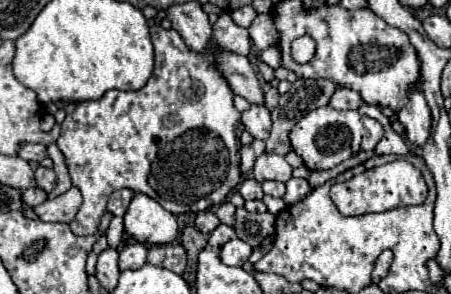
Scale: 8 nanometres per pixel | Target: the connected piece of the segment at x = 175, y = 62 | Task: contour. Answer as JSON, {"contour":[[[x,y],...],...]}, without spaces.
{"contour":[[[154,25],[150,27],[150,37],[154,43],[156,65],[150,81],[142,89],[108,91],[98,101],[82,101],[78,103],[74,113],[66,115],[62,123],[62,133],[56,143],[66,159],[72,185],[80,189],[84,199],[78,215],[70,223],[74,235],[94,233],[98,229],[98,219],[106,211],[106,201],[110,193],[126,187],[136,191],[124,215],[126,231],[138,243],[148,243],[148,245],[170,243],[178,237],[178,223],[174,215],[188,211],[206,211],[218,203],[224,203],[226,195],[242,179],[240,157],[238,157],[240,127],[242,127],[240,111],[236,111],[232,103],[234,93],[230,85],[218,75],[218,71],[212,71],[212,57],[192,53],[184,45],[178,31],[174,29],[162,29],[160,25]]]}

